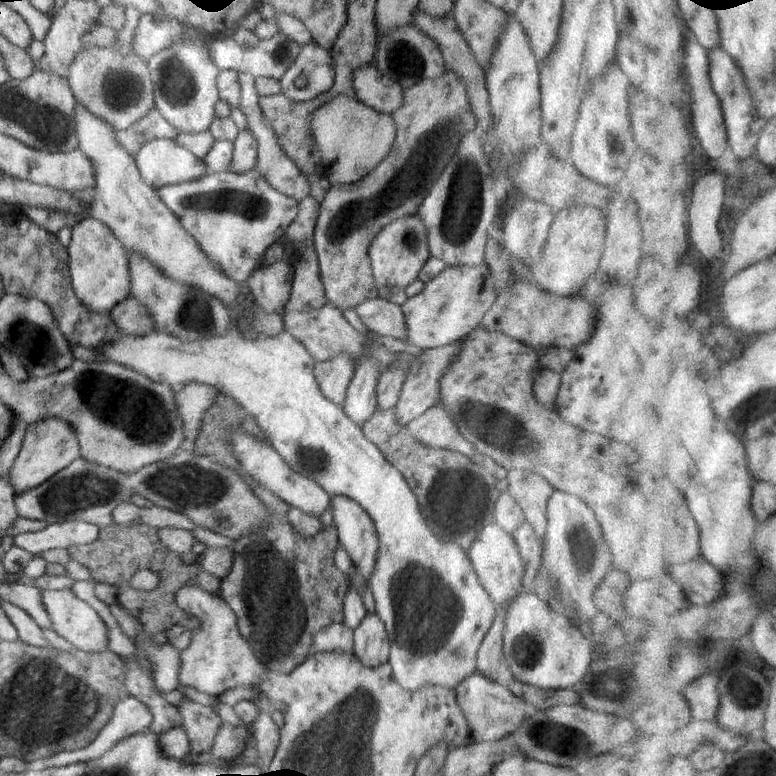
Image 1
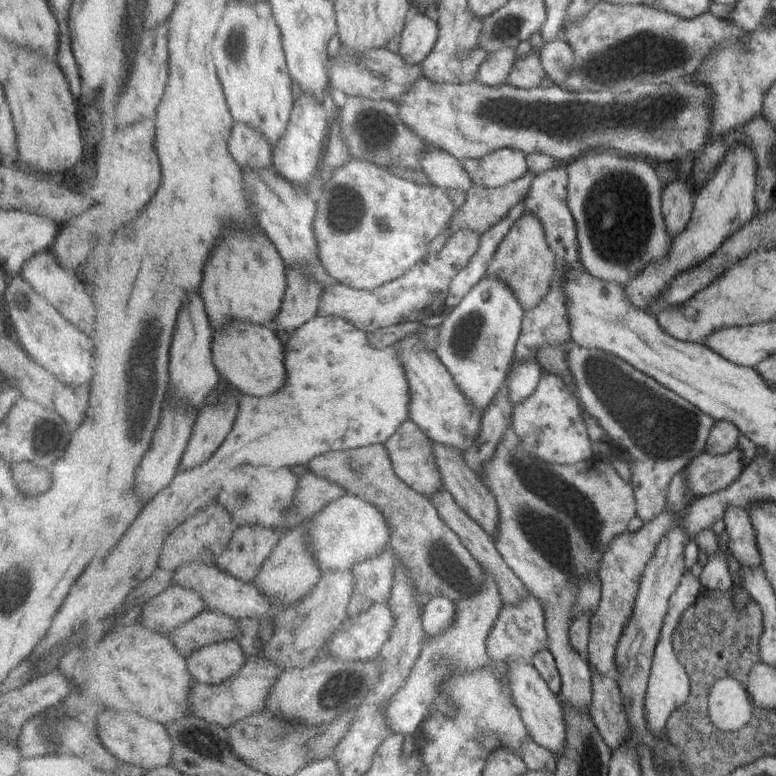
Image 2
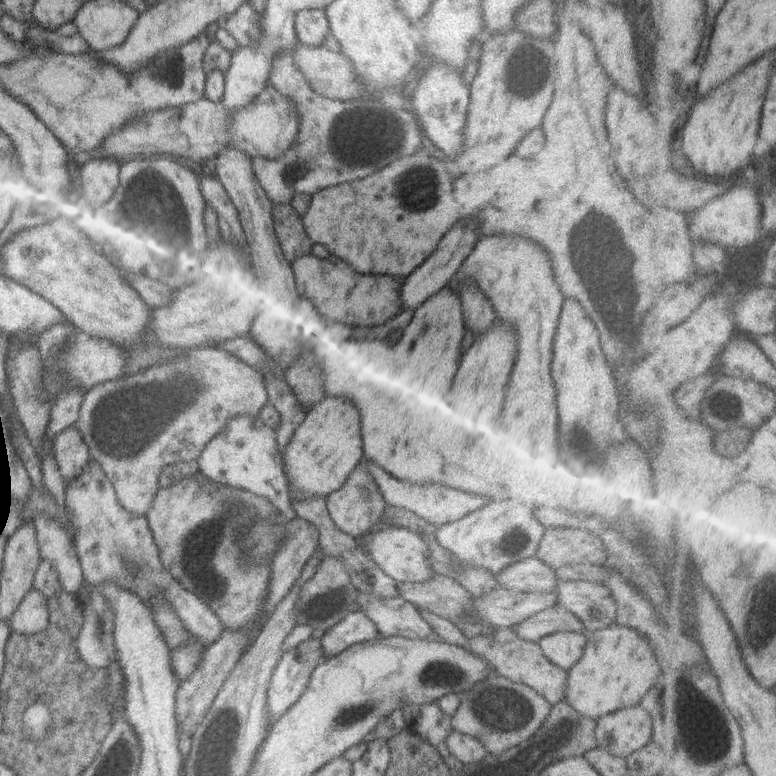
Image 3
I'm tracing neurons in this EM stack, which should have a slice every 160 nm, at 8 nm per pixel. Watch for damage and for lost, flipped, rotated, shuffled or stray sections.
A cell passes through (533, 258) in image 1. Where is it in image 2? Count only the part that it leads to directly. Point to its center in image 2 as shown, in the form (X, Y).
(295, 157)

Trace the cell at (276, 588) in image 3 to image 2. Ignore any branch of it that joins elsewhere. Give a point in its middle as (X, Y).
(474, 499)

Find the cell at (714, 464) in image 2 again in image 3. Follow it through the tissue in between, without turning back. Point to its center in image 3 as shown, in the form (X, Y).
(112, 547)

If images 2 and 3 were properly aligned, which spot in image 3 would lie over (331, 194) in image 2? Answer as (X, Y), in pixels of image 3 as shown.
(429, 181)

